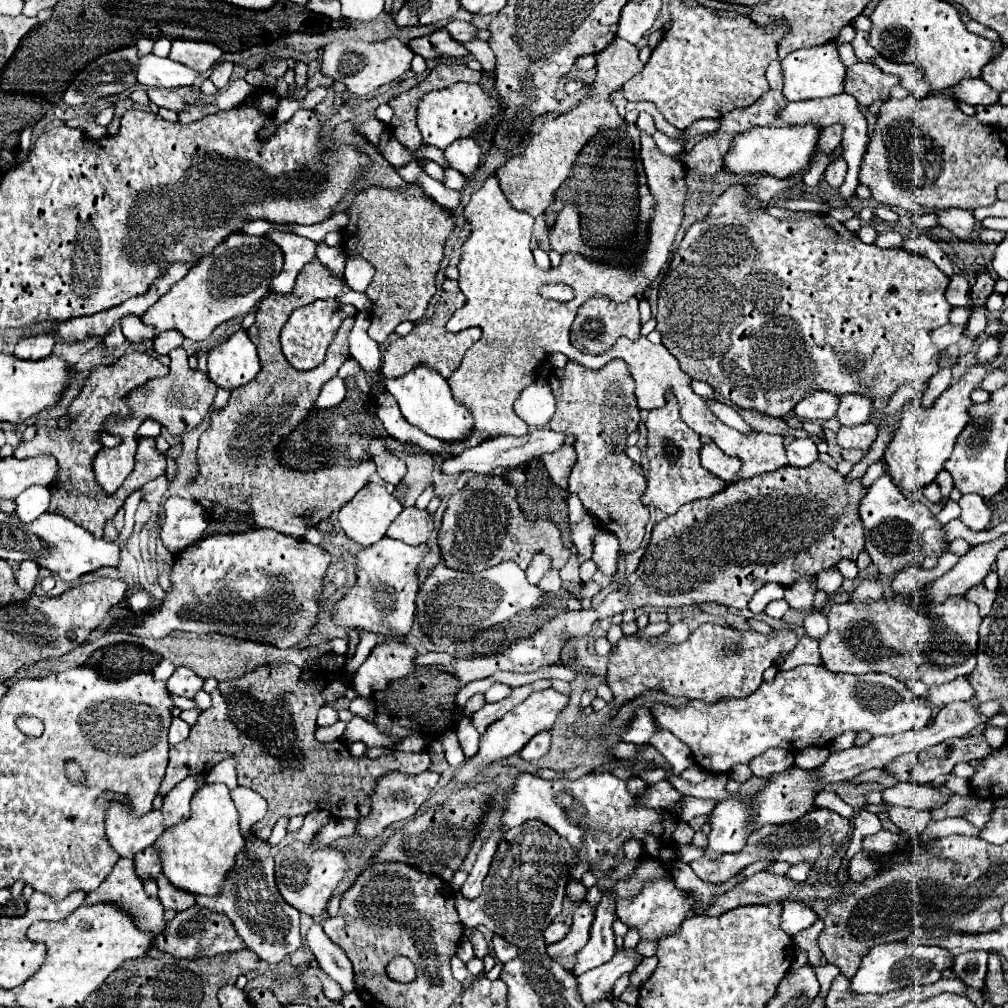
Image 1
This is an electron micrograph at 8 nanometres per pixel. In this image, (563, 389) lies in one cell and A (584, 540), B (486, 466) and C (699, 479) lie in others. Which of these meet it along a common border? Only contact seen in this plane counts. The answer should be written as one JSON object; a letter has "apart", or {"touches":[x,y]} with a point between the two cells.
{"A":{"touches":[595,518]},"B":{"touches":[557,431]},"C":{"touches":[645,489]}}

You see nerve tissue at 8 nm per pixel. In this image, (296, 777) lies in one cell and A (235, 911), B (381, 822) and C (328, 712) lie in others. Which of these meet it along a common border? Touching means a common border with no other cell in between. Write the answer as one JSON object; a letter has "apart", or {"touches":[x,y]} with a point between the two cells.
{"A":{"touches":[258,838]},"B":{"touches":[385,776]},"C":{"touches":[318,711]}}

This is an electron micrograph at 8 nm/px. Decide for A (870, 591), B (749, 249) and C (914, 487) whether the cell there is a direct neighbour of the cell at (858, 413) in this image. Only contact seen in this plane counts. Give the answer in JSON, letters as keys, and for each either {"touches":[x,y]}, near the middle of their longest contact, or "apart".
{"A":"apart","B":{"touches":[857,393]},"C":"apart"}

